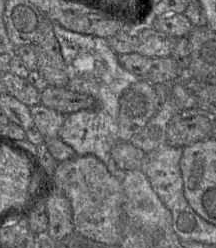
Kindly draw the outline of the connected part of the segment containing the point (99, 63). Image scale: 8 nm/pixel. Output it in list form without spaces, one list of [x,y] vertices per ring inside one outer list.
[[[52,22],[52,28],[53,28],[55,37],[56,37],[56,39],[57,39],[59,45],[60,45],[61,55],[62,55],[62,58],[63,58],[65,66],[66,66],[66,73],[67,73],[67,77],[68,77],[68,83],[67,83],[66,88],[68,88],[68,89],[70,89],[74,92],[77,92],[77,93],[91,95],[95,99],[95,105],[92,108],[82,109],[82,110],[72,112],[70,114],[65,115],[65,121],[64,121],[64,124],[63,124],[62,128],[60,129],[58,137],[60,139],[62,139],[63,142],[65,142],[67,145],[69,145],[74,150],[76,155],[83,156],[83,155],[87,155],[87,154],[92,154],[92,155],[96,156],[101,162],[103,162],[104,165],[108,168],[108,170],[111,173],[121,174],[122,172],[126,172],[126,171],[120,171],[116,167],[116,164],[115,164],[115,162],[114,162],[114,160],[112,159],[112,156],[111,156],[111,149],[112,149],[113,145],[117,141],[119,141],[117,134],[118,134],[119,99],[120,99],[121,93],[128,86],[137,82],[141,78],[136,76],[135,74],[129,72],[128,70],[126,70],[125,68],[123,68],[120,65],[120,63],[118,62],[118,59],[117,59],[118,55],[110,48],[106,38],[103,38],[101,36],[95,36],[95,35],[88,35],[88,34],[82,34],[82,33],[78,33],[78,32],[73,32],[71,30],[68,30],[68,29],[64,28],[63,26],[61,26],[58,22]]]

